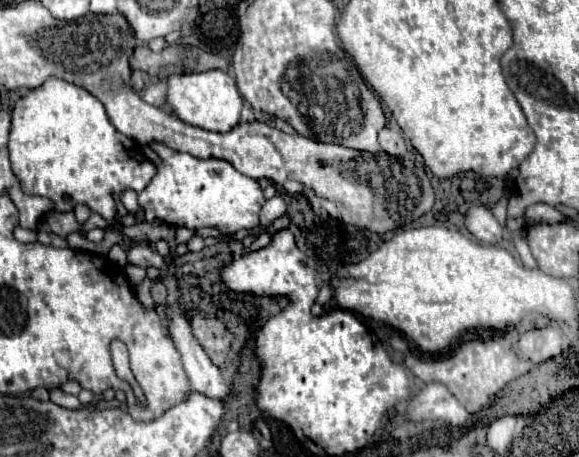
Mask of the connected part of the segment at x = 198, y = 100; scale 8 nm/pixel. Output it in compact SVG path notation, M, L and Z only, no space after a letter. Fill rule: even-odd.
M225 71L171 75L167 79L167 85L169 85L167 103L181 121L207 131L219 131L219 133L231 131L235 125L241 123L243 95L239 93L235 79Z

